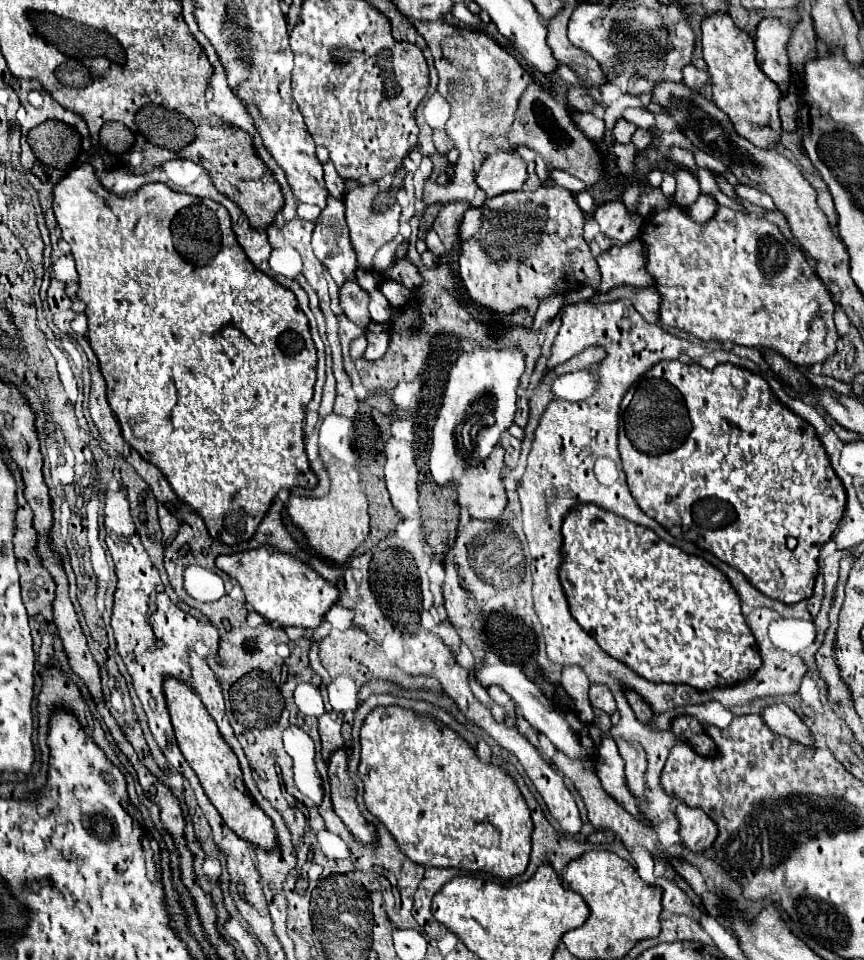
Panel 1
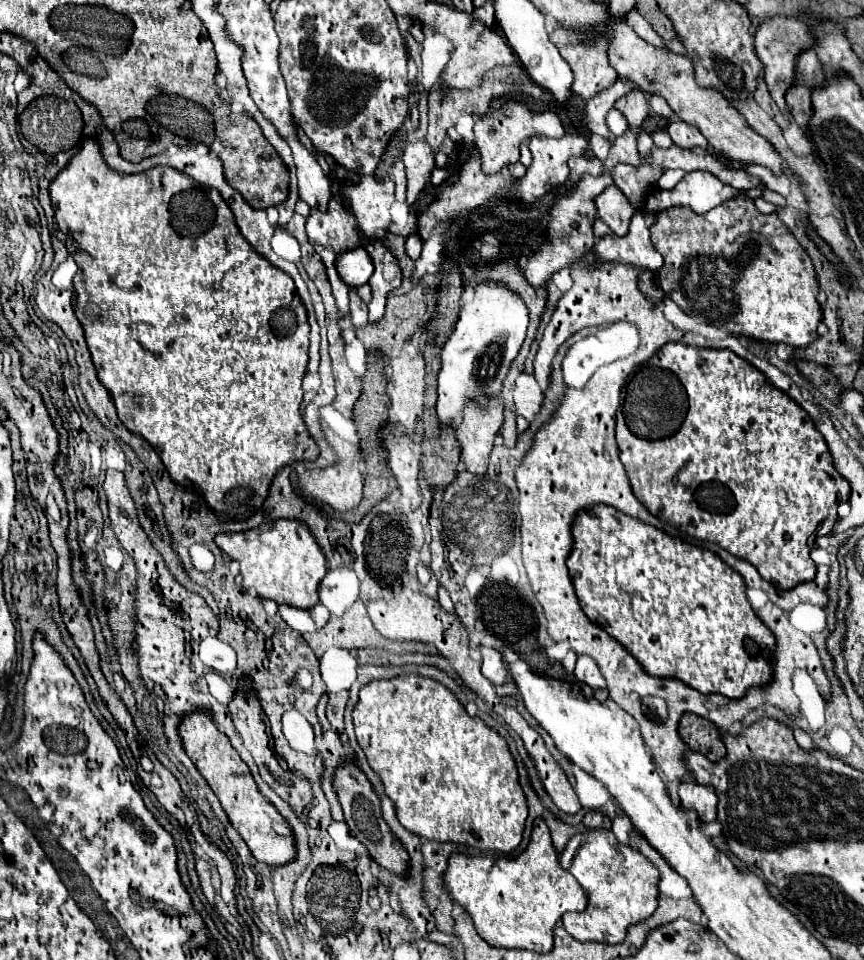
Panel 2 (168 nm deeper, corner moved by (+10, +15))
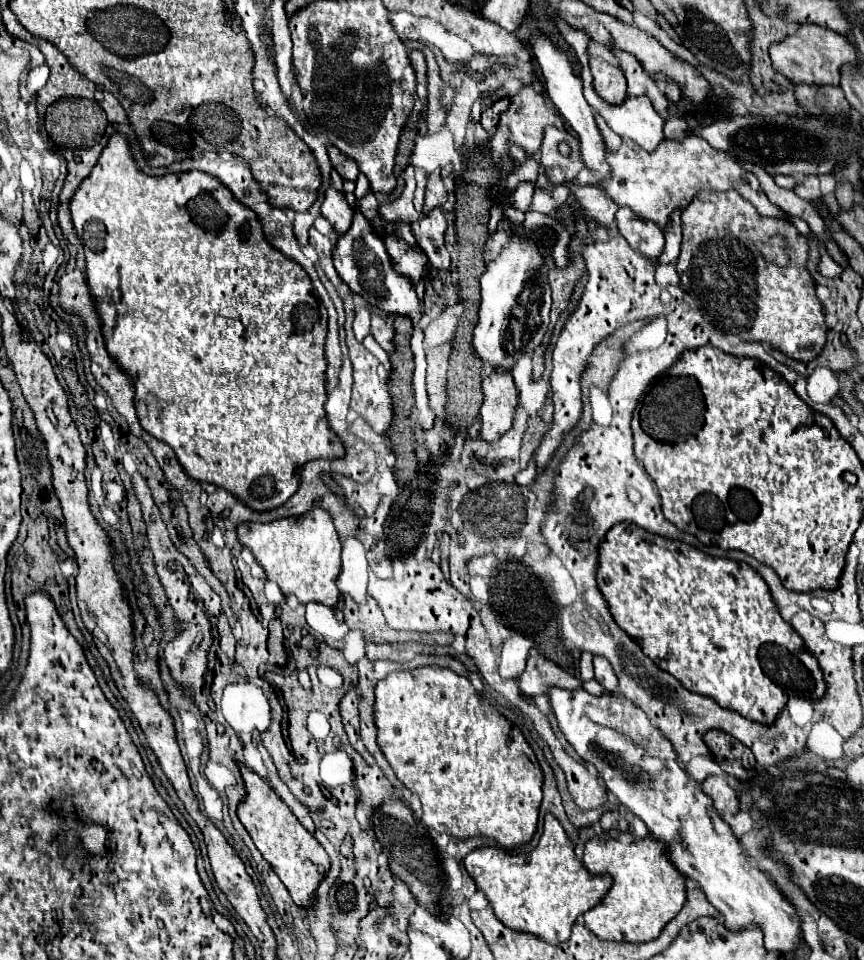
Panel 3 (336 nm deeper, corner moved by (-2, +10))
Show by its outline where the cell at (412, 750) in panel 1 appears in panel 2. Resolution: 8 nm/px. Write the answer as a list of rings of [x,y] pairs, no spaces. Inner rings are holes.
[[[420,675],[372,681],[360,689],[360,701],[352,717],[358,745],[372,771],[380,777],[386,795],[392,799],[398,821],[408,831],[420,839],[450,841],[480,851],[510,853],[520,845],[528,807],[508,745],[478,717],[472,719],[444,685]]]

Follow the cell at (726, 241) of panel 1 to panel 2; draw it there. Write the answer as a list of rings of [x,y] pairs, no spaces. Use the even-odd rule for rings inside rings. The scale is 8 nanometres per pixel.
[[[748,197],[730,199],[704,215],[696,215],[688,207],[660,211],[656,215],[656,223],[650,227],[652,245],[664,257],[658,281],[664,295],[698,323],[712,325],[734,337],[752,337],[768,343],[806,347],[818,339],[816,327],[822,321],[822,307],[816,299],[818,281],[814,265],[802,247],[782,255],[768,245],[764,225],[768,225],[770,219],[772,215],[758,213]]]

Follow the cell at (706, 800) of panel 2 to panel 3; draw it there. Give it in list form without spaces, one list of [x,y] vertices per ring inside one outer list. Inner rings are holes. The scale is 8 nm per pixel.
[[[710,776],[702,782],[702,788],[714,800],[714,806],[722,816],[732,816],[740,810],[738,794],[724,776]]]

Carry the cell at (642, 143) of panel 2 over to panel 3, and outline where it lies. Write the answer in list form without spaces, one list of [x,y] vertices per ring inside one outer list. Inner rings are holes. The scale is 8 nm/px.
[[[588,70],[582,72],[582,80],[584,88],[588,90],[590,106],[598,110],[598,114],[608,122],[608,126],[616,134],[634,140],[648,152],[652,152],[664,140],[664,120],[654,110],[648,96],[628,96],[628,104],[610,106],[600,96],[596,96],[592,88],[592,74]]]

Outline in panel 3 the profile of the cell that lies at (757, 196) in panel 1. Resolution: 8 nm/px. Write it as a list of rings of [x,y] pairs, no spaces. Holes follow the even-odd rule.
[[[688,132],[684,140],[662,140],[654,152],[646,152],[630,138],[624,138],[620,150],[608,154],[606,158],[612,168],[612,176],[602,184],[606,196],[618,206],[628,206],[640,218],[652,220],[662,228],[670,224],[672,212],[676,208],[684,208],[700,190],[736,190],[762,216],[786,218],[784,210],[768,202],[758,178],[752,172],[742,170],[734,158],[722,154],[722,150],[714,150],[708,142],[704,142],[704,138],[692,132]]]

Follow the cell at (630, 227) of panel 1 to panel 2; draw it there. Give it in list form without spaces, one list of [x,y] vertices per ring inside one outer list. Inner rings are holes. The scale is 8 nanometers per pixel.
[[[608,187],[604,193],[600,193],[600,197],[596,197],[594,203],[598,209],[598,217],[612,229],[612,233],[616,235],[628,233],[628,225],[636,209],[632,209],[632,205],[624,201],[624,193],[620,193],[620,189]]]

